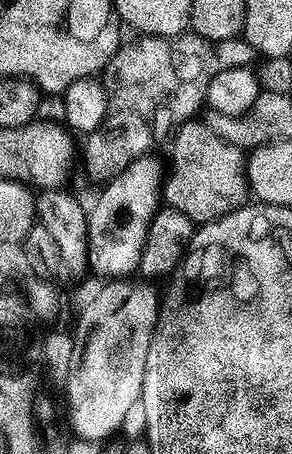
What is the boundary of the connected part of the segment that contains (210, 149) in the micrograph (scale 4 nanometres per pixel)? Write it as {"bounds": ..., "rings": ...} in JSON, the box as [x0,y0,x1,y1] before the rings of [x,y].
{"bounds":[164,119,248,226],"rings":[[[191,119],[186,121],[183,125],[178,126],[172,134],[172,142],[174,146],[170,149],[170,165],[168,161],[168,172],[164,177],[164,201],[169,208],[180,211],[184,215],[188,215],[188,219],[193,221],[195,226],[206,225],[210,221],[220,219],[224,215],[228,215],[232,211],[241,209],[248,201],[248,186],[246,183],[246,157],[243,150],[237,149],[232,143],[228,143],[224,139],[220,139],[220,135],[216,135],[216,131],[212,131],[209,124],[205,120],[198,121],[199,119]]]}

